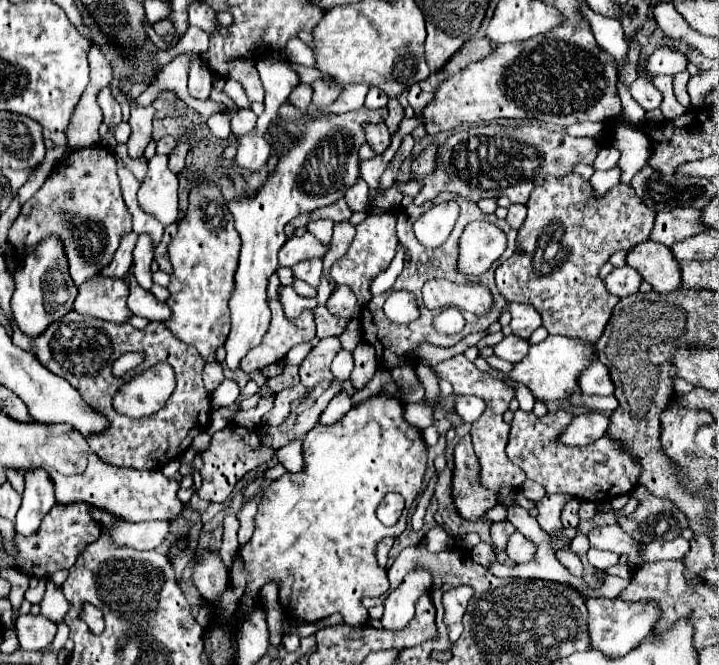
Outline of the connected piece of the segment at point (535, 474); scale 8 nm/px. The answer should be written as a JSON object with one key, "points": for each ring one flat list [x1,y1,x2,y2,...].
{"points":[[564,409,550,411,544,417,536,417,534,413,516,411,510,423,510,439,506,445,508,459,518,465,528,479,540,483,546,493,568,493,582,501,608,501,610,491,614,489,614,497,624,495,636,487,636,477,640,473,640,465,632,461,632,457,620,453,614,441,604,441,602,447,568,447,556,441,558,433,562,433,572,421,572,415]]}

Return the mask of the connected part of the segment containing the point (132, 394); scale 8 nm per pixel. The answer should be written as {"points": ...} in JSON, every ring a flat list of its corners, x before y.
{"points":[[158,363,126,381,116,391,112,405,120,415,130,419,150,417,166,405,174,387,174,369,168,363]]}

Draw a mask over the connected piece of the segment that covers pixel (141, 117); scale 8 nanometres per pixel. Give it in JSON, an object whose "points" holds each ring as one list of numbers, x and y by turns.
{"points":[[134,103,132,115,128,119,132,127,132,135,128,141,128,155,130,159,142,159,146,145,152,141,152,119,154,119,154,107,136,107]]}

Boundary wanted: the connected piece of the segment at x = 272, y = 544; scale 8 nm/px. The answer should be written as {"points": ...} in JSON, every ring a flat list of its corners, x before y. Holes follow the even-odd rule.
{"points":[[376,395,364,403,360,403,358,407,350,409,346,413,346,417,342,421,338,421,336,425,330,425,330,427,324,427,324,425,316,425,302,441,302,455,304,455,304,469,300,473,286,473,282,475,280,479,272,481,266,489,264,489,264,495,262,495,262,501,260,501,260,507,258,507,258,513,256,513,256,521,254,521,254,535,252,539,242,545,238,551,236,551,236,557,234,557,234,563,230,565,230,581,234,583,228,585,220,597,216,601,204,601,200,597,198,605,208,605,212,609,212,623,216,625,222,625,222,627,228,627,228,629,234,629,238,627,238,623,250,613,254,611,258,605,260,605,260,589,264,583,268,581,278,581,280,583,280,605,284,607,284,613,290,621,294,623,316,623,320,619,326,619,334,613,340,613,344,617,344,621,348,625,360,625,360,623,366,623,368,619,368,609,362,607,362,597,380,597,388,591,388,577,386,577,386,569,380,569,378,567,378,561,376,561,376,547,378,547,378,541,382,541,384,537,398,537,404,529,406,529,406,515,408,515,408,509,410,505,414,503,414,499,418,497,420,493,420,487,422,487,422,477,424,477,424,471,426,471,426,455,428,455,428,449,426,449,426,443,424,439,420,437,420,431,416,427,412,427,410,423,406,423,402,419,402,401,400,401,400,395,398,397,388,397,388,395],[390,491,398,491,402,495,406,495,406,509,402,513,402,519,394,525,394,527,386,527,386,525,380,525,380,521,376,519,376,507,378,503,382,501,382,497]]}

